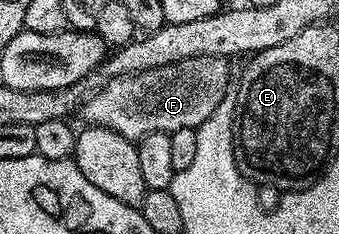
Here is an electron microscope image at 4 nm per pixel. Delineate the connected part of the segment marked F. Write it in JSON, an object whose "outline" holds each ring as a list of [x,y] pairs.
{"outline":[[[220,55],[185,59],[155,71],[139,71],[136,75],[118,75],[101,84],[102,91],[89,96],[80,108],[82,123],[120,133],[125,139],[140,140],[157,131],[198,128],[227,98],[230,67]]]}

